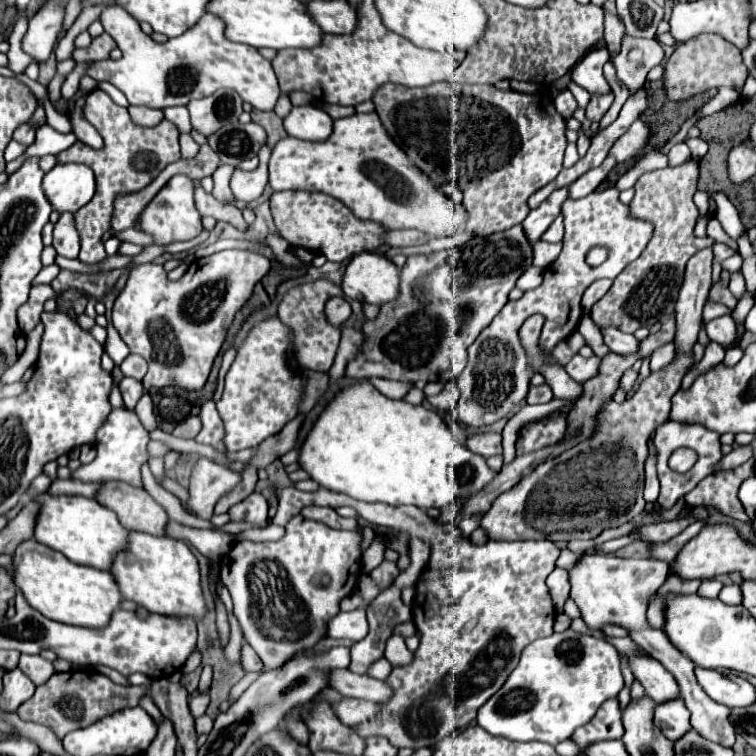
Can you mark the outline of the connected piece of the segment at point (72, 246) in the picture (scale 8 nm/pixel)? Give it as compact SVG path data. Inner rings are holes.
M65 212L65 214L61 214L61 218L55 224L53 248L57 250L59 256L77 258L79 246L81 246L81 236L79 236L77 226L75 226L75 214Z

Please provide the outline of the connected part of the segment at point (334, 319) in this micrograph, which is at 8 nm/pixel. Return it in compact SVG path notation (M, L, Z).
M329 298L327 304L325 304L325 314L327 314L327 320L333 324L333 326L341 326L349 316L351 316L351 306L345 298Z

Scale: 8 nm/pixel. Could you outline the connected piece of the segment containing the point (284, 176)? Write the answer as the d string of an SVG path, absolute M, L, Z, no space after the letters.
M375 112L335 120L333 134L325 142L305 142L293 136L279 140L269 158L269 186L275 192L325 192L345 202L357 218L381 222L389 230L417 228L431 236L453 236L467 218L465 208L455 206L443 190L437 190L387 136Z

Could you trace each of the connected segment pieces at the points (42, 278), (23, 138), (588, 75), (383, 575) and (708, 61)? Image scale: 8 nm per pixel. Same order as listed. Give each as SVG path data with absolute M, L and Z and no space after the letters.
M47 266L47 268L43 268L37 276L35 276L35 280L33 280L33 286L39 286L39 284L49 284L55 276L59 274L59 266Z
M29 120L29 122L23 122L23 124L15 130L13 140L17 140L17 142L29 146L29 144L33 144L33 140L35 140L35 132L37 132L37 128L39 128L39 126L35 126L31 120Z
M603 46L591 48L571 70L571 80L591 94L607 94L611 92L605 76L603 76L603 64L609 60L609 52Z
M385 560L379 568L375 568L375 570L371 572L371 578L373 578L381 588L391 586L397 576L399 576L399 566L397 566L397 562L389 562L389 560Z
M699 34L675 46L673 54L665 62L663 88L667 100L683 102L711 88L721 88L721 86L741 88L745 84L745 78L747 78L747 68L741 60L741 52L733 44L719 38L717 34Z

